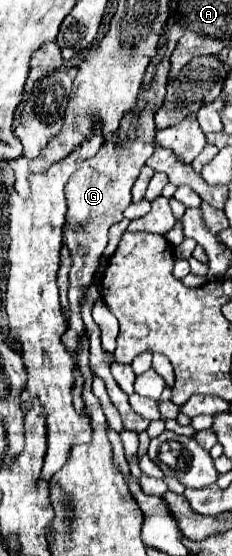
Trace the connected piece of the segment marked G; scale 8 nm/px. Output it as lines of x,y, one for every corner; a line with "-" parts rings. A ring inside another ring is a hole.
173,25
169,31
169,45
167,45
169,51
157,65
157,75
153,77
151,87
147,91
139,93
137,109
133,113
133,115
137,115
137,119
129,119
129,115
125,115
121,129
117,131
117,137
111,143
105,143
95,157
85,161
81,165
81,169
71,175
69,185
65,187
65,197
67,197
69,209
67,209
67,219
63,225
63,241
71,249
73,267
69,271
69,307
67,307
69,323
67,323
67,331
61,337
61,343
65,345
65,349
69,351
69,355
73,359
77,359
77,345
81,343
81,339
87,333
85,323
81,319
81,305
85,299
85,291
91,285
93,275
103,257
103,251
107,245
107,231
111,225
115,225
123,219
123,211
131,205
131,187
133,187
135,179
139,177
141,167
155,151
153,137
155,137
157,129
155,129
153,115
163,105
165,85
167,85
167,75
169,75
169,53
173,53
179,39
181,39
181,27
-
117,143
127,145
127,147
115,147

